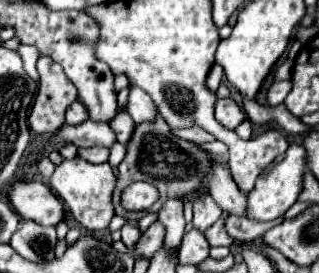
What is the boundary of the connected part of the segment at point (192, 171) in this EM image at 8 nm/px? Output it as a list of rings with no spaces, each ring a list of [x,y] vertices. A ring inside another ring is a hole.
[[[157,117],[155,123],[141,123],[135,127],[135,133],[131,137],[131,143],[127,145],[127,155],[123,159],[123,163],[119,165],[119,179],[117,179],[117,187],[113,193],[113,203],[115,203],[115,211],[117,215],[139,221],[149,212],[157,213],[157,209],[163,205],[161,199],[169,199],[169,197],[191,197],[193,193],[197,193],[203,185],[203,177],[209,175],[209,153],[199,149],[197,145],[183,141],[179,137],[175,137],[169,129],[169,125]],[[135,181],[149,181],[155,183],[157,191],[159,191],[159,199],[155,201],[153,206],[148,210],[141,212],[132,212],[123,209],[121,205],[121,193],[127,185],[135,183]]]

